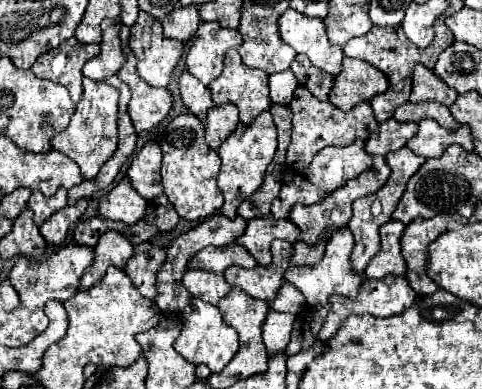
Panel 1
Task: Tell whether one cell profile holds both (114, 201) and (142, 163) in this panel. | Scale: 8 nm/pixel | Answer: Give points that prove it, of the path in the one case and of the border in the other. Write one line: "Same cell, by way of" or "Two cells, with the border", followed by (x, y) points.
Two cells, with the border (126, 177), (128, 177), (128, 179), (130, 180), (131, 186), (146, 201), (148, 201)

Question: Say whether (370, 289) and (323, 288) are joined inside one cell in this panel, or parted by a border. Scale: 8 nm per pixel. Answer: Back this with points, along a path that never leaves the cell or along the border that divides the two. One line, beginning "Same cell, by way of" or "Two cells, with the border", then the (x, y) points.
Two cells, with the border (317, 337), (331, 311), (330, 297), (339, 295), (355, 299), (358, 296), (362, 281)

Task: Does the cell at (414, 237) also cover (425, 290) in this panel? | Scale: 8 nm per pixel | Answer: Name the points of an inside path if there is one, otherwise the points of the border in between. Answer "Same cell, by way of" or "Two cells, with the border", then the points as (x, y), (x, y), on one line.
Same cell, by way of (416, 264)

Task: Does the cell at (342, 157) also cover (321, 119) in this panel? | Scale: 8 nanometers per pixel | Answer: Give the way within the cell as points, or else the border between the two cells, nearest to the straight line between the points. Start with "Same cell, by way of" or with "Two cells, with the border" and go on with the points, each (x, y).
Two cells, with the border (295, 172), (308, 168), (313, 158), (323, 148), (349, 146), (349, 144), (358, 139), (365, 141)

